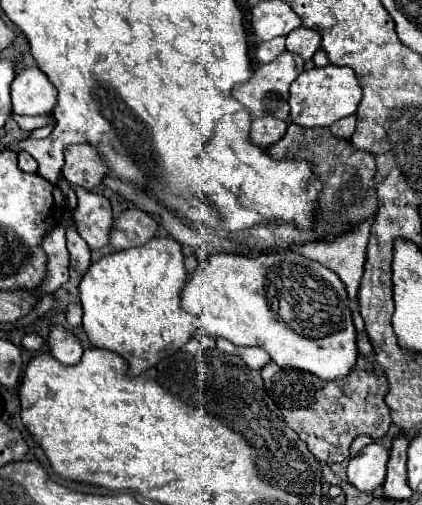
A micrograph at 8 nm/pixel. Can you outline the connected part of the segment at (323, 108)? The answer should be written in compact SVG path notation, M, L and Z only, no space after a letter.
M314 67L302 71L298 79L290 85L290 121L302 127L330 127L334 121L356 113L356 107L362 99L362 85L350 67Z

